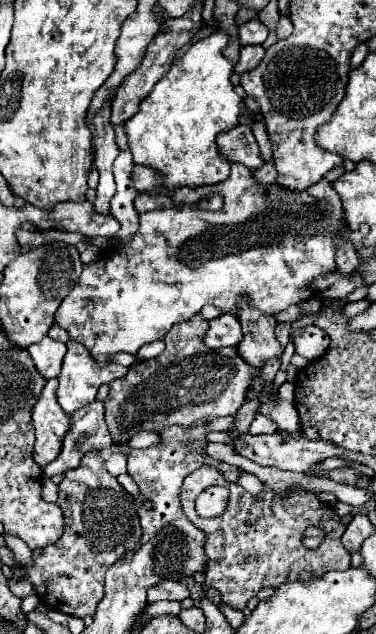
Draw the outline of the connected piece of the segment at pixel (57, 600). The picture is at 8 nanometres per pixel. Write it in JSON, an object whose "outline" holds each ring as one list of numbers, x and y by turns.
{"outline":[[91,451,81,459,81,465,77,469,69,469,65,473,65,479,59,483,59,499,57,505,63,511,65,519,65,531,61,539,53,545,47,545,45,549,33,551,33,565,27,569,25,579,33,583,35,595,39,597,41,605,49,611,59,611,73,617,85,617,93,615,97,609,97,603,103,597,103,575,113,565,113,561,119,561,127,551,137,549,141,539,141,525,135,509,135,499,119,485,119,481,105,469,105,461,99,451]]}

